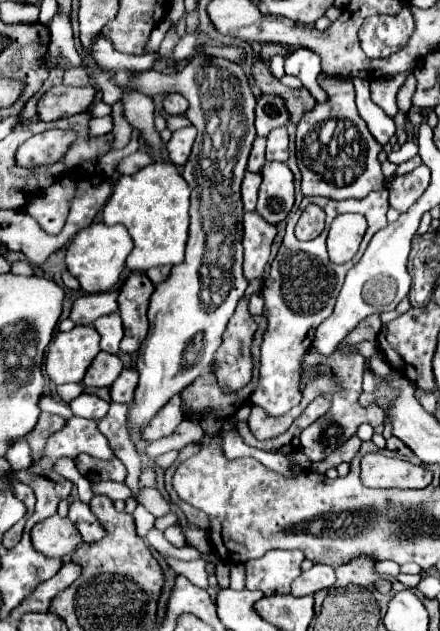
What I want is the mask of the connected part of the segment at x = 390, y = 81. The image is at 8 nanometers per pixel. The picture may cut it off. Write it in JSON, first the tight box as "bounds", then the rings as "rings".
{"bounds":[371,68,415,118],"rings":[[[409,68],[405,74],[387,76],[387,78],[379,78],[379,80],[373,80],[371,82],[371,100],[377,106],[381,106],[387,116],[393,118],[397,114],[397,92],[405,84],[407,76],[413,74],[413,70],[415,68]]]}

